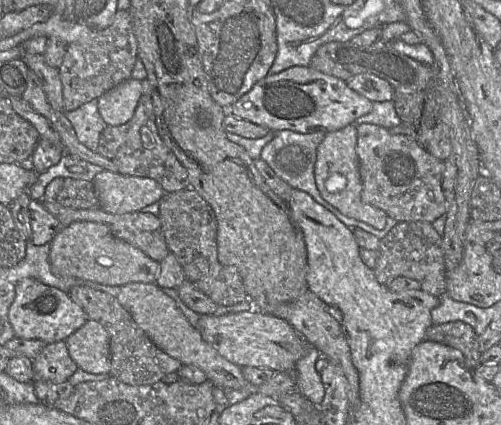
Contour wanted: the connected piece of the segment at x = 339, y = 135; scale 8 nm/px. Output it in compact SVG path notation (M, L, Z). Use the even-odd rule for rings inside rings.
M349 124L339 130L326 132L316 150L314 178L322 198L339 210L343 215L364 222L375 229L384 229L387 214L369 204L362 202L362 180L356 153L356 126Z

